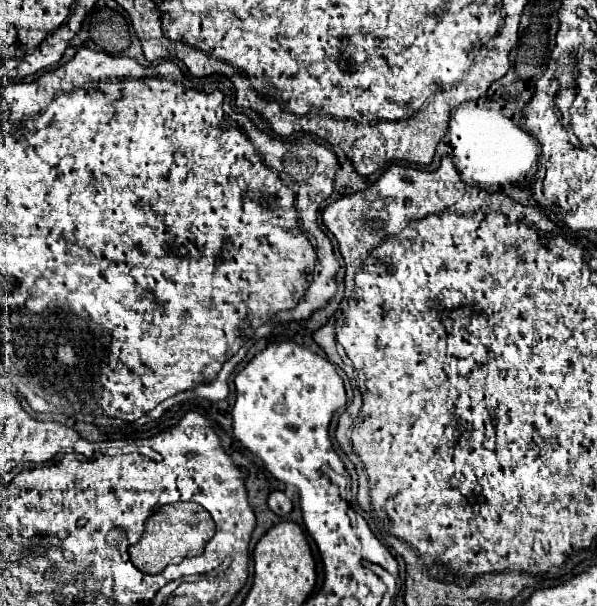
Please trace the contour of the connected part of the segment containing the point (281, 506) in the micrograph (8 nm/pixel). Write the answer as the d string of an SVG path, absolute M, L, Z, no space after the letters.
M273 491L273 493L269 495L269 509L271 509L275 515L287 517L287 515L291 513L291 507L293 507L293 503L291 503L291 499L289 499L283 491Z

